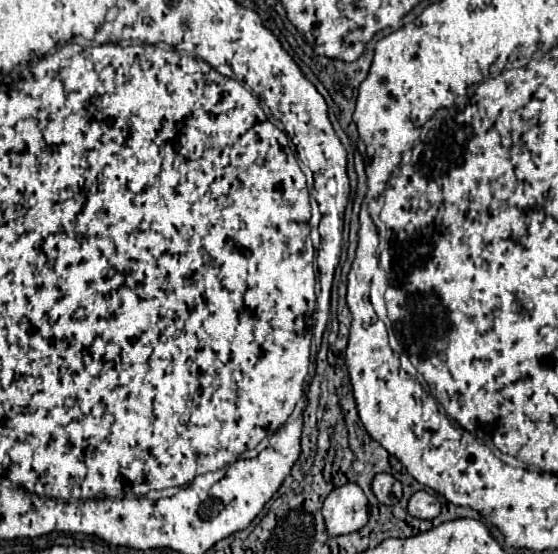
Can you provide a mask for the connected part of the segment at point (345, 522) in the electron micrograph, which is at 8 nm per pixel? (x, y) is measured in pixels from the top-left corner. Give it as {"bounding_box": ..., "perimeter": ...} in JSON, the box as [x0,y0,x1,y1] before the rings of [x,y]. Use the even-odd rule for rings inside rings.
{"bounding_box":[322,483,368,537],"perimeter":[[[346,483],[326,497],[322,515],[332,537],[354,533],[368,523],[368,499],[356,483]]]}

